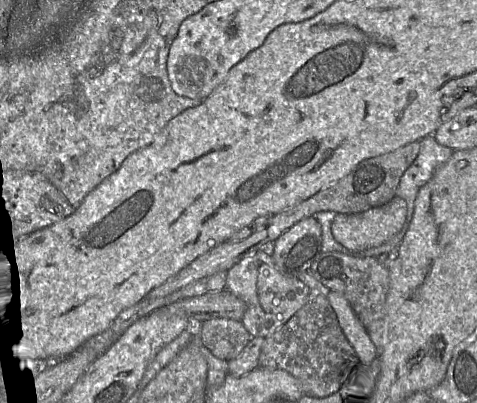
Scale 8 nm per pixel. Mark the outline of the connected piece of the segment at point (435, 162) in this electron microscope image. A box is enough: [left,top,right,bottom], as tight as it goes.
[396,135,454,228]

